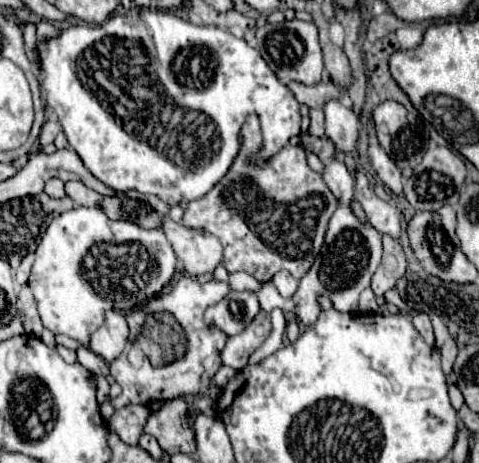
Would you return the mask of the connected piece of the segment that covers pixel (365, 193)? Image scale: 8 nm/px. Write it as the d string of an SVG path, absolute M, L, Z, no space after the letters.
M361 168L355 170L355 200L361 204L367 220L381 232L389 234L393 238L399 238L401 226L399 226L399 214L397 208L385 200L381 200L375 192L371 182L367 180L365 172Z

